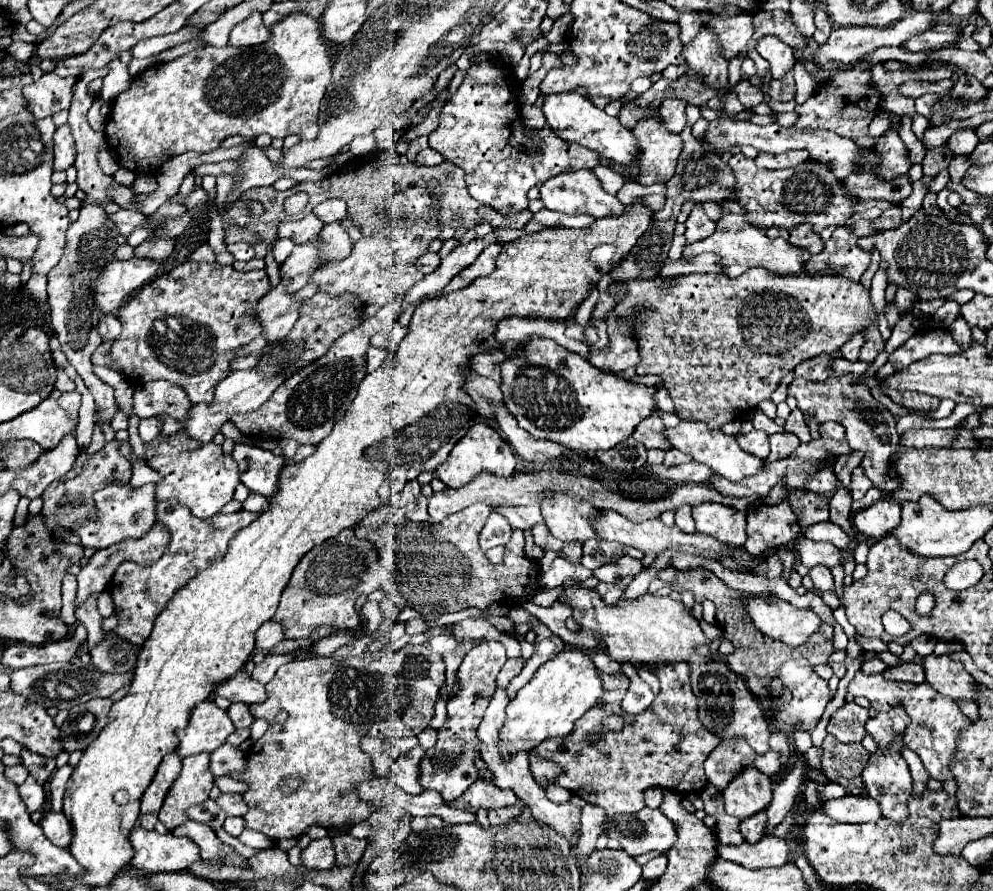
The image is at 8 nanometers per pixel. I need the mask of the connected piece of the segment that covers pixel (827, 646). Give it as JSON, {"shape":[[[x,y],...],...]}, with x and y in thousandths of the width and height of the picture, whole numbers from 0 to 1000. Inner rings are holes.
{"shape":[[[829,701],[819,715],[815,715],[815,719],[811,724],[807,724],[799,733],[811,737],[817,746],[827,746],[827,744],[835,742],[839,731],[841,731],[841,726],[839,726],[839,704]]]}

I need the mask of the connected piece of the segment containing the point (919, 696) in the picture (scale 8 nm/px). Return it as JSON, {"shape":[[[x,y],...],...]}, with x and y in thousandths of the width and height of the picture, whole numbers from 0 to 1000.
{"shape":[[[863,755],[861,762],[855,767],[855,778],[859,782],[863,780],[873,782],[877,787],[877,793],[889,798],[897,796],[899,791],[909,791],[917,805],[917,814],[913,816],[911,823],[911,836],[915,836],[915,841],[919,841],[927,850],[934,868],[940,874],[944,877],[962,874],[958,865],[958,854],[960,854],[960,845],[964,845],[964,827],[968,825],[970,818],[978,814],[978,807],[968,800],[966,791],[960,785],[948,782],[948,778],[944,778],[934,764],[927,769],[915,769],[915,767],[893,764],[889,762],[889,758],[871,760],[869,755]]]}

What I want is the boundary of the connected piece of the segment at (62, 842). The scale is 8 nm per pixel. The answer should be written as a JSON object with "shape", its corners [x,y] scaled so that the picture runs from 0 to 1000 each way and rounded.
{"shape":[[[49,910],[49,912],[43,915],[43,919],[41,919],[39,926],[41,926],[45,939],[53,948],[69,951],[69,946],[72,946],[72,926],[69,926],[69,921],[67,921],[67,917],[63,912]]]}

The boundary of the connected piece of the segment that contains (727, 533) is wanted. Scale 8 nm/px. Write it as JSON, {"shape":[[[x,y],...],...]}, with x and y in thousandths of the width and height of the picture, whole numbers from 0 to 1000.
{"shape":[[[706,565],[698,569],[698,582],[702,589],[704,598],[716,600],[718,605],[730,609],[730,612],[740,612],[740,616],[748,614],[752,596],[750,596],[750,585],[752,578],[734,571],[730,567],[714,567]]]}

